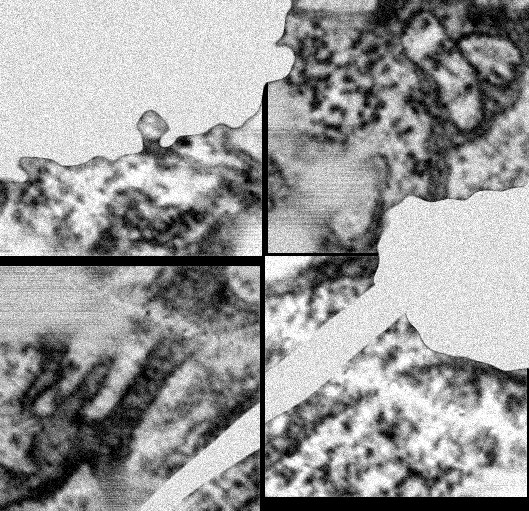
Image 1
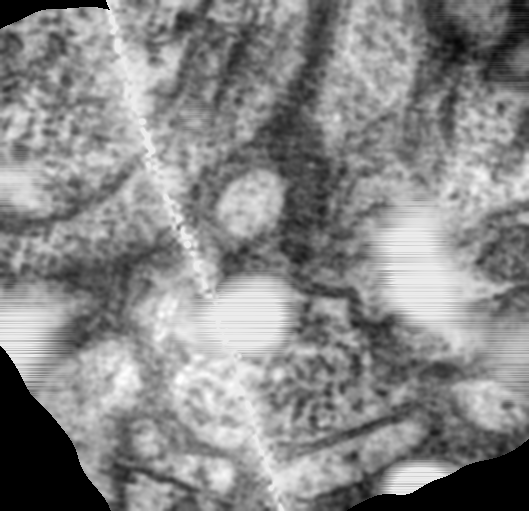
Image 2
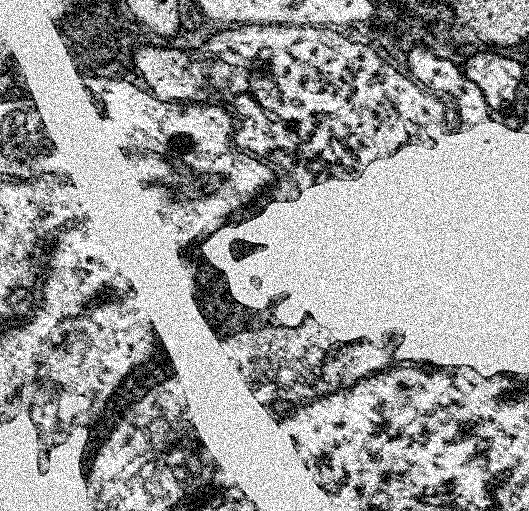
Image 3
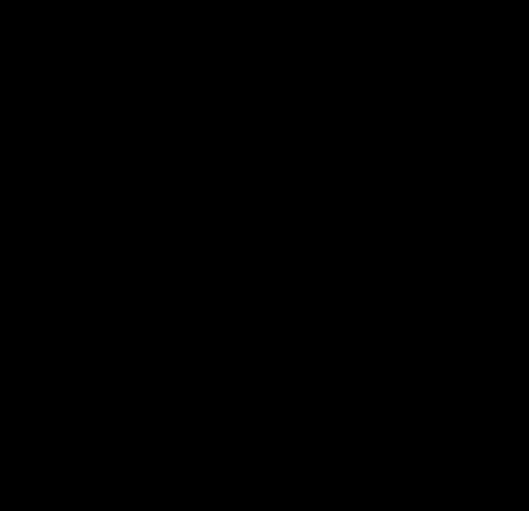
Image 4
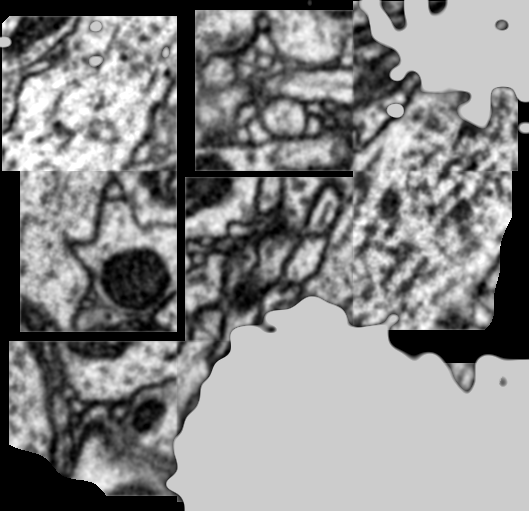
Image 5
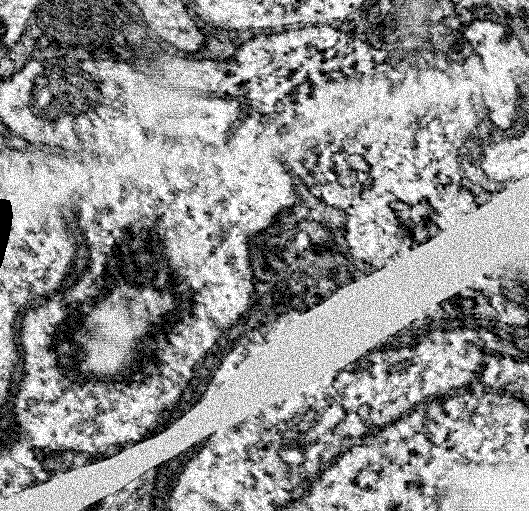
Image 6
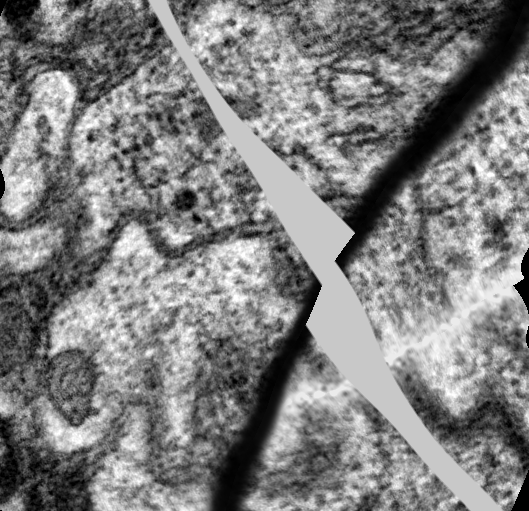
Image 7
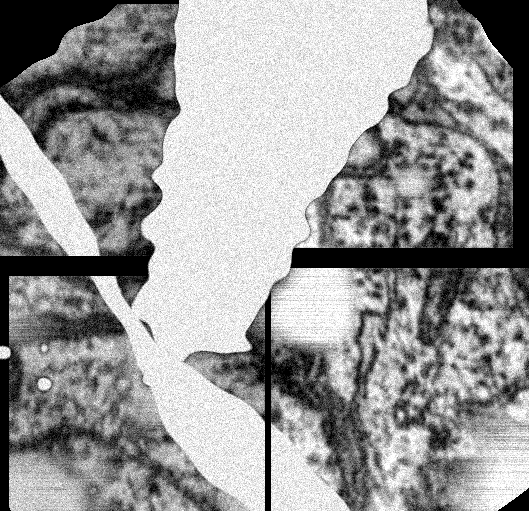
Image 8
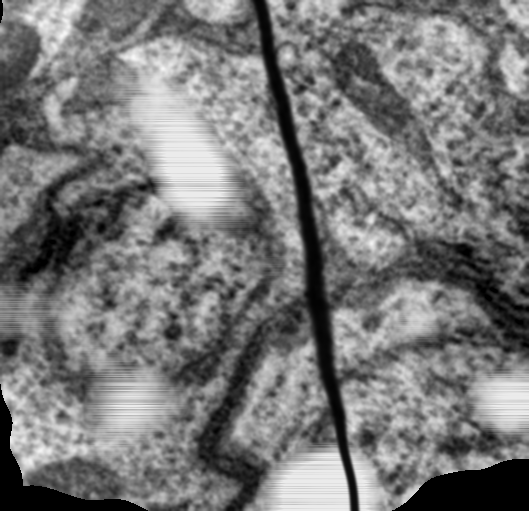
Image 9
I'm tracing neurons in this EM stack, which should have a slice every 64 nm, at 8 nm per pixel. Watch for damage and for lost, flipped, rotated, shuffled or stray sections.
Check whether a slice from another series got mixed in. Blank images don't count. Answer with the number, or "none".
5

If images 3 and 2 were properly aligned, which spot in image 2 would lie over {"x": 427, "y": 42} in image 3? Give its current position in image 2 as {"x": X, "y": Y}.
{"x": 221, "y": 494}

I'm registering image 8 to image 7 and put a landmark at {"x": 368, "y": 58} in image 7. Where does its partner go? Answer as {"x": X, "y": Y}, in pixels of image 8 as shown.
{"x": 428, "y": 427}

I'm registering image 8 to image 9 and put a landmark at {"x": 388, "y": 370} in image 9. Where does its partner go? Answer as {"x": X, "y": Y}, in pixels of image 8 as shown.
{"x": 173, "y": 505}

